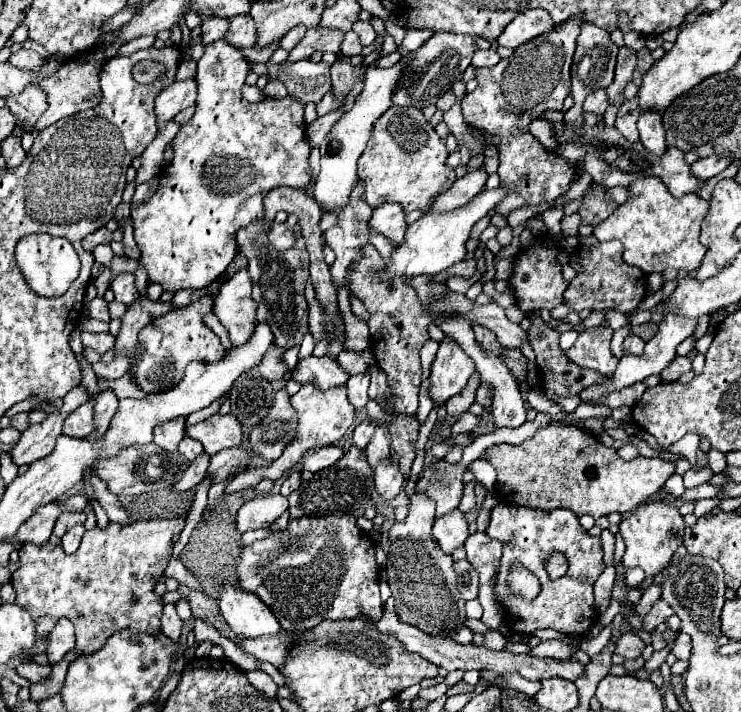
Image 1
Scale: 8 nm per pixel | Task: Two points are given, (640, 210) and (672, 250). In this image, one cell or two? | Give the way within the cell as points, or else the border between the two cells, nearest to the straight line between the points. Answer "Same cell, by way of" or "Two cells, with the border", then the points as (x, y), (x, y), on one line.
Same cell, by way of (653, 229)

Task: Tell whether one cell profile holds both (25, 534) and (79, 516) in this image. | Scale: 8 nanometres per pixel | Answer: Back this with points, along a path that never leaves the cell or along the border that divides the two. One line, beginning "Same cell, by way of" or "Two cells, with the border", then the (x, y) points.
Two cells, with the border (52, 533), (55, 523), (59, 518), (59, 515), (61, 515), (61, 513), (64, 513), (65, 510)

